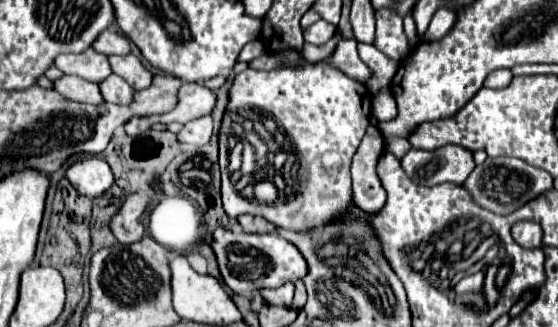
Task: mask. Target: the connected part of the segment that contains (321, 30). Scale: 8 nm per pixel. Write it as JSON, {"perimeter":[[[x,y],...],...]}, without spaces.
{"perimeter":[[[318,21],[314,25],[310,25],[306,31],[304,31],[304,39],[312,45],[324,45],[326,41],[330,41],[336,33],[336,27],[332,23],[326,23],[326,21]]]}

